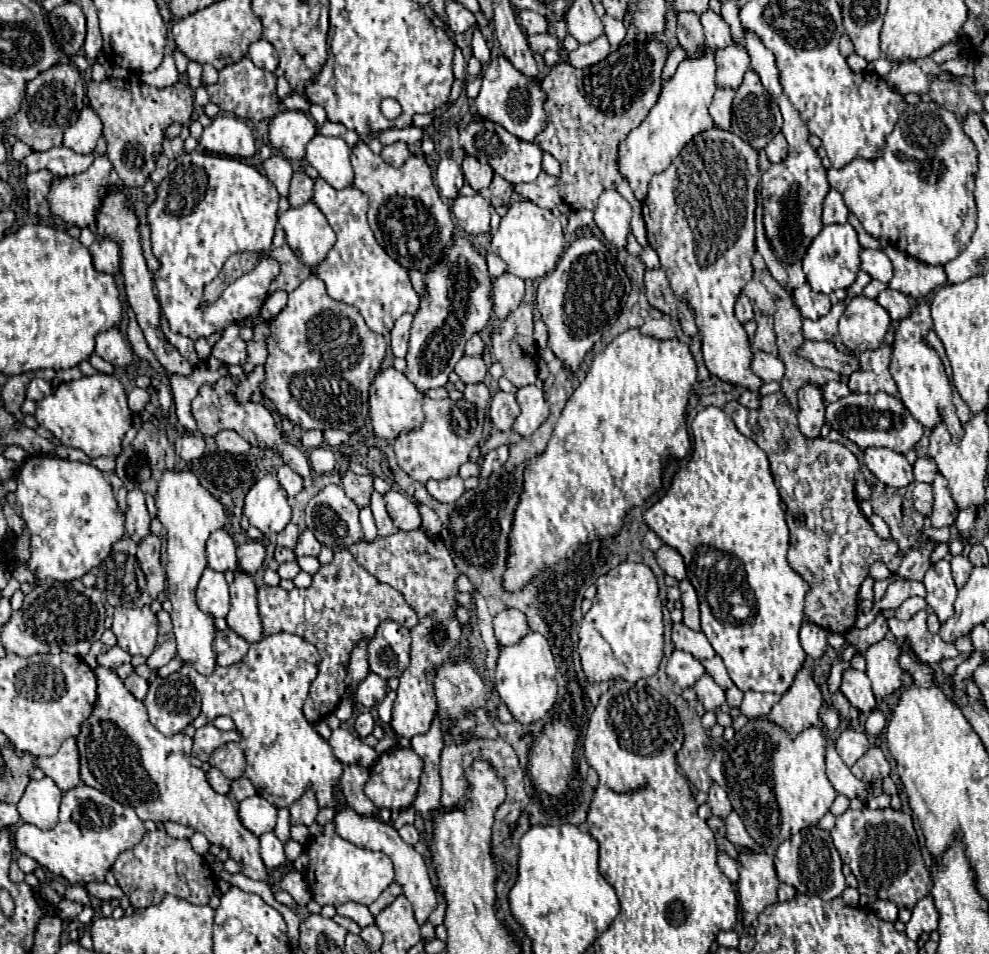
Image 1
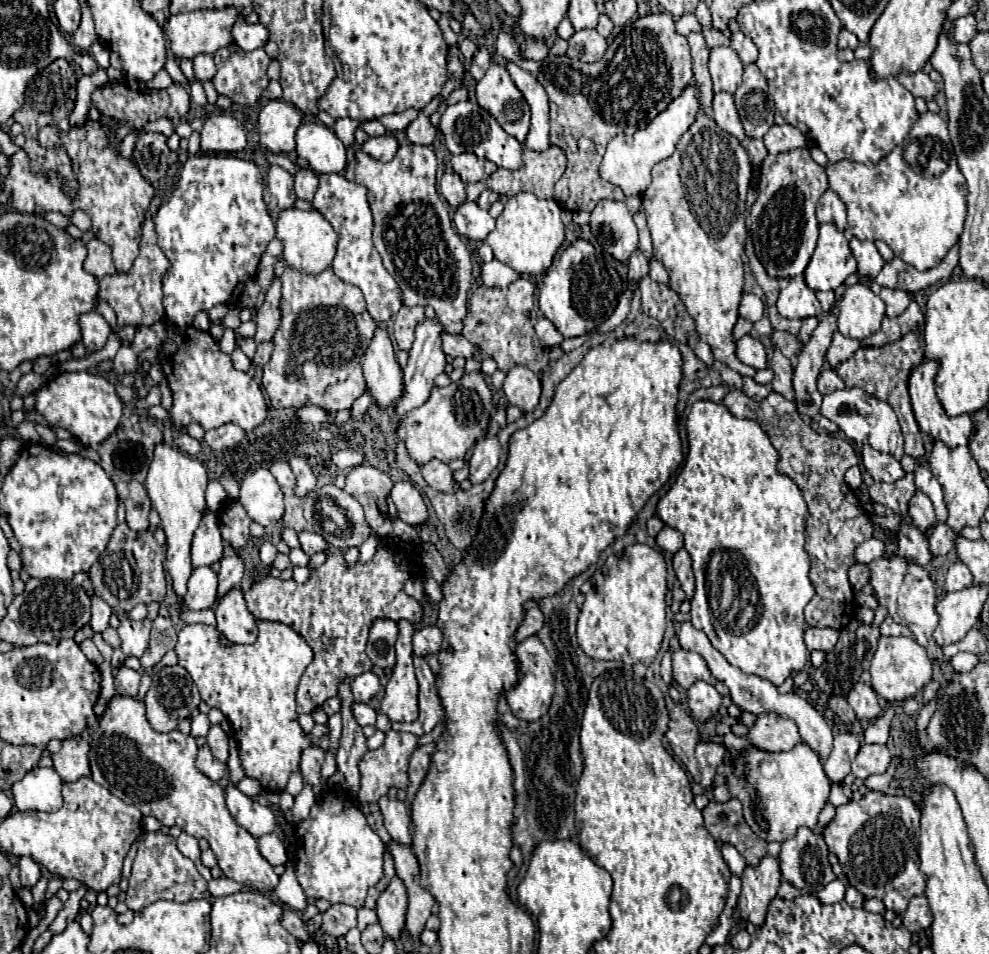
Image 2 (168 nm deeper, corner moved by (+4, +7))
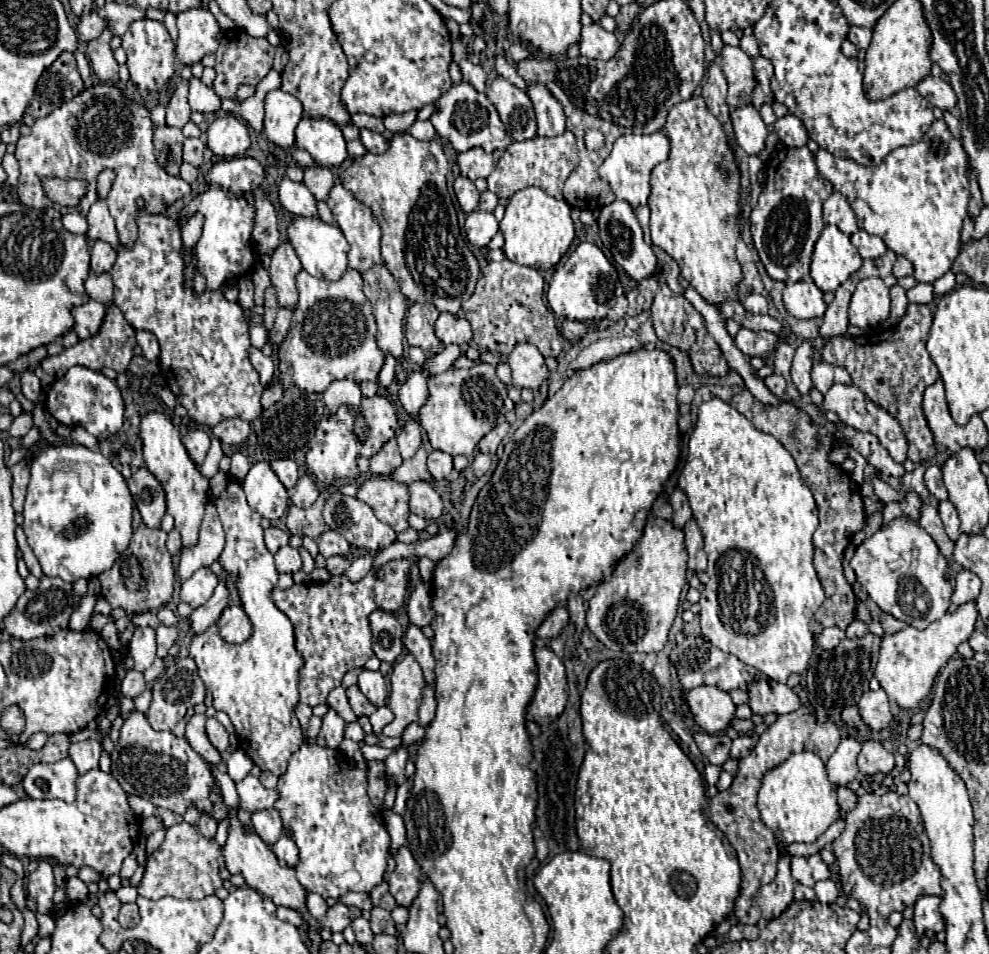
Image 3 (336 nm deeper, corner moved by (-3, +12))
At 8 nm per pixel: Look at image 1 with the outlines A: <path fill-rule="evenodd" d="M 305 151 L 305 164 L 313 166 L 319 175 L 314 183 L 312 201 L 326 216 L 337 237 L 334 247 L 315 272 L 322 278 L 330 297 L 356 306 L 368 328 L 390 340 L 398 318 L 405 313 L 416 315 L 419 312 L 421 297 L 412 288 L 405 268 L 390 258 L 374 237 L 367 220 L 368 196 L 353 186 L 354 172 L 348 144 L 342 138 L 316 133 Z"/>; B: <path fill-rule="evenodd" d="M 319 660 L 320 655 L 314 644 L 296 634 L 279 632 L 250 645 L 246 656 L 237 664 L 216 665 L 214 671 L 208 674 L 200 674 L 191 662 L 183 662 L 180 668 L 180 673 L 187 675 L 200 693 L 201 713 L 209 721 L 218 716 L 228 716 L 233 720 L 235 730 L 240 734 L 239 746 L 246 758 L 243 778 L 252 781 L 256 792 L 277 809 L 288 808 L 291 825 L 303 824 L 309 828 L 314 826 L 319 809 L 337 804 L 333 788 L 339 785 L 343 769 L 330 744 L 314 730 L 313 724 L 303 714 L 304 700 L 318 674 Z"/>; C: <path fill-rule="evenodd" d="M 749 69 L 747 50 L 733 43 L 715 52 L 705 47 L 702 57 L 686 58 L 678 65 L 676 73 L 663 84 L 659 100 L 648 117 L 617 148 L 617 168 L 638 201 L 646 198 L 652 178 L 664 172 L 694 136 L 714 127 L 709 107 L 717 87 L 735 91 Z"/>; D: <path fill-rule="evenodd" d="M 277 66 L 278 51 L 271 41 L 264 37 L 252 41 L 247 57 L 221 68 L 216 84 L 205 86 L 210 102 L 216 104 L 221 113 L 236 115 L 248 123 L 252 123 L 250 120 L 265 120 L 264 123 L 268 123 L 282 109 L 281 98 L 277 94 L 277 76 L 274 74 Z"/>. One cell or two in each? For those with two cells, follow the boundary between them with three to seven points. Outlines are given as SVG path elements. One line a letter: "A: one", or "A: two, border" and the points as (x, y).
A: two, border (319, 178), (322, 177), (336, 189), (352, 185)
B: two, border (319, 808), (317, 795), (308, 786), (289, 809)
C: two, border (714, 52), (714, 81), (716, 87)
D: two, border (246, 57), (260, 67), (273, 72)

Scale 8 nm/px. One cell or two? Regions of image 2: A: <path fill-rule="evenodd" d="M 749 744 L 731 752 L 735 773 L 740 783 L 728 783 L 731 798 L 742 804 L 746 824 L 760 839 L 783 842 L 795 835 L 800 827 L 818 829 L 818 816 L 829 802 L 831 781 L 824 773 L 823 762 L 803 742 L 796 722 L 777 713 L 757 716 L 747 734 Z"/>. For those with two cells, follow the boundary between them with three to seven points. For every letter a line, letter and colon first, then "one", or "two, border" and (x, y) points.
A: two, border (802, 742), (787, 750), (779, 751), (766, 750), (754, 744), (749, 744)

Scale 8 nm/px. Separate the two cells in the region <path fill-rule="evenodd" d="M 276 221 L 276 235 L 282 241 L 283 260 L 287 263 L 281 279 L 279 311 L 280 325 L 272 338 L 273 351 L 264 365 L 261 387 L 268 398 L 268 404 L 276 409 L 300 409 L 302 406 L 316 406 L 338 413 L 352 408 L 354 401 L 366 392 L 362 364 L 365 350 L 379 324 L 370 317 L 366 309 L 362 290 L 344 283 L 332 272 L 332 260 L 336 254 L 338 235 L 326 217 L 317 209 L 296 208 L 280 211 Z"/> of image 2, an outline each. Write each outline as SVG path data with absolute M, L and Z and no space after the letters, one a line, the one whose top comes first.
M296 208L280 211L276 221L276 235L282 241L283 260L294 269L307 274L321 273L331 268L336 254L338 235L326 217L317 209L301 210Z
M286 264L281 279L279 311L280 325L272 338L273 351L264 365L261 387L268 398L268 404L276 409L300 409L302 406L316 406L338 413L352 408L354 401L366 392L362 364L365 350L379 324L370 317L366 309L362 290L344 283L332 272L332 268L321 273L307 274Z

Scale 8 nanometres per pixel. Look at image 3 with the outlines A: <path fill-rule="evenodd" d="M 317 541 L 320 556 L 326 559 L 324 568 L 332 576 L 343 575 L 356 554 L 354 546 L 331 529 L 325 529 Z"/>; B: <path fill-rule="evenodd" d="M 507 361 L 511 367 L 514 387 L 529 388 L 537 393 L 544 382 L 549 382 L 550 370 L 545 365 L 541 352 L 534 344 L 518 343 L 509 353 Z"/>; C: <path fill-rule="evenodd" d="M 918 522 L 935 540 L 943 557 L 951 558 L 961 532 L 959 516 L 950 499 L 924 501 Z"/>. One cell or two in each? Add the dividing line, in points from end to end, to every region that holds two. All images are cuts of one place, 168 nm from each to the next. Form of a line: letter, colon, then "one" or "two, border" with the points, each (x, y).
A: two, border (352, 557), (331, 555), (325, 558)
B: one
C: two, border (937, 502), (936, 510), (944, 531), (954, 541)

